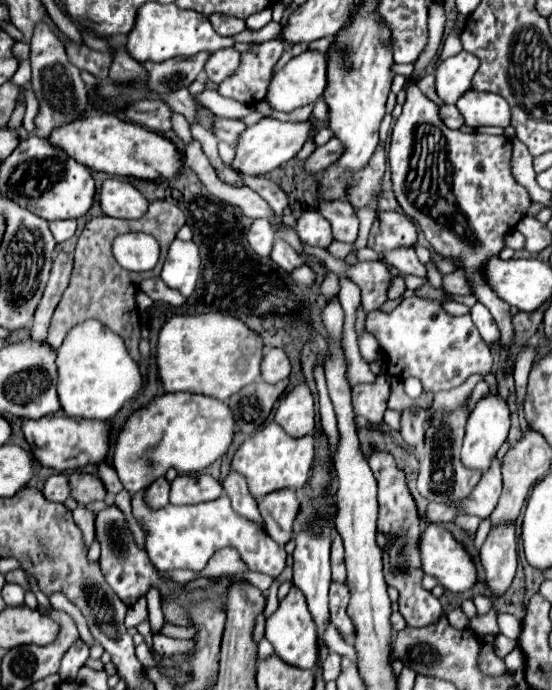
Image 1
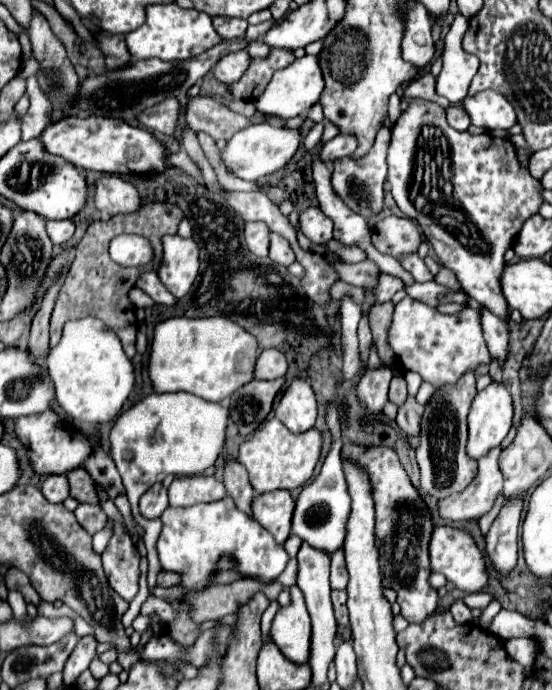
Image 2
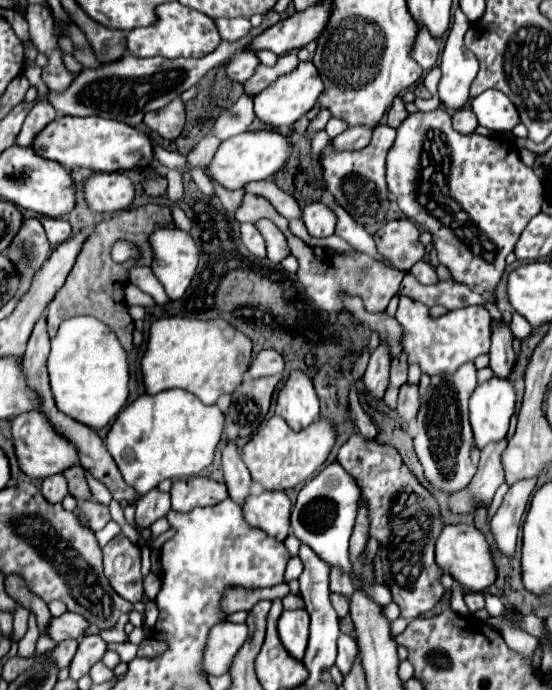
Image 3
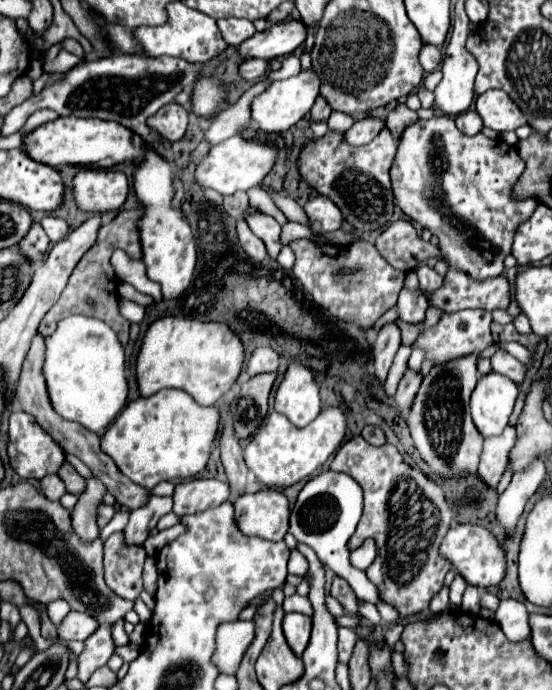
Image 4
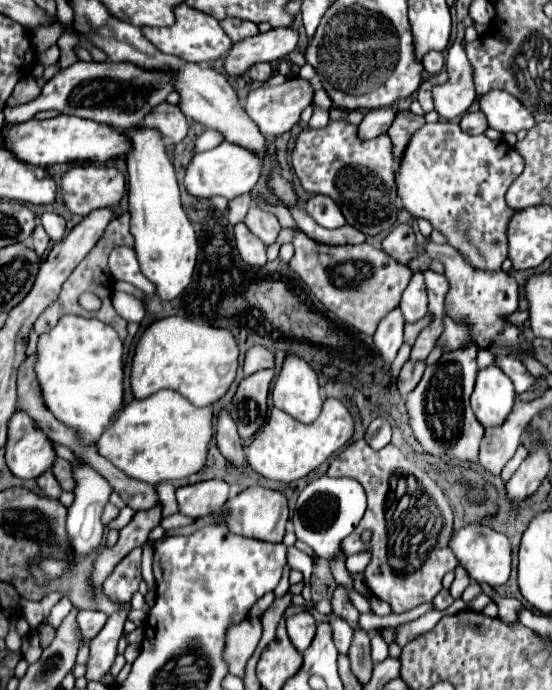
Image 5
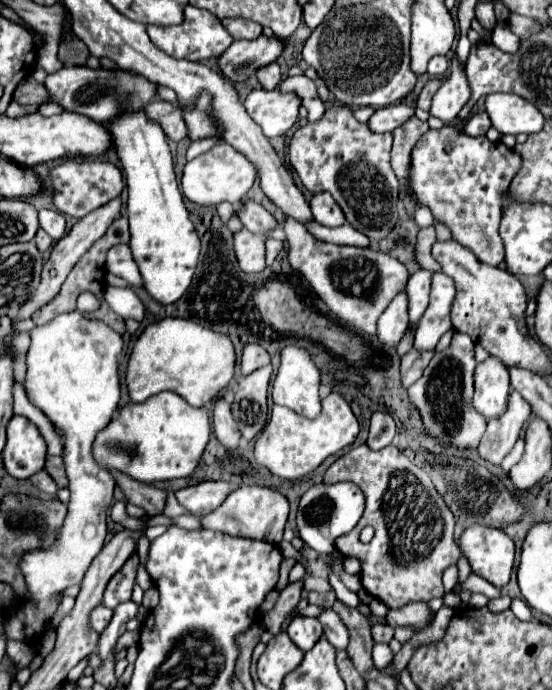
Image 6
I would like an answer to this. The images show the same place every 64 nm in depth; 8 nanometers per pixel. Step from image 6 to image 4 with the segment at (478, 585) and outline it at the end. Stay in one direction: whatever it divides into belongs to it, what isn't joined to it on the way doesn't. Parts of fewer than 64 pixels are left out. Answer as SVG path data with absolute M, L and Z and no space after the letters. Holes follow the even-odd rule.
M500 600L500 606L496 610L496 618L494 618L500 628L504 630L504 634L512 640L512 642L520 642L524 638L530 636L530 626L528 626L528 612L526 606L518 600Z

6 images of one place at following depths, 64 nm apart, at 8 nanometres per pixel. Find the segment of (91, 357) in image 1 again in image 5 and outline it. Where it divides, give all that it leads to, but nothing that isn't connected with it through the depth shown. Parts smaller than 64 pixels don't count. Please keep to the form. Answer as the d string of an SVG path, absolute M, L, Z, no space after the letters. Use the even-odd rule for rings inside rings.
M62 316L58 324L38 336L36 380L46 408L68 428L74 428L82 444L94 444L108 428L114 414L122 408L124 372L122 372L122 340L112 326L82 316Z

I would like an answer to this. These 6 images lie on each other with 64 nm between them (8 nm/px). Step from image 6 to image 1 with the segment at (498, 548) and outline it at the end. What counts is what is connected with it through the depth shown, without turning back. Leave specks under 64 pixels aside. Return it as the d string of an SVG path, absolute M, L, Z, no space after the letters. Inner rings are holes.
M428 524L420 540L420 554L422 554L422 570L430 576L436 576L446 590L464 592L476 584L474 556L452 536L450 530L436 524Z

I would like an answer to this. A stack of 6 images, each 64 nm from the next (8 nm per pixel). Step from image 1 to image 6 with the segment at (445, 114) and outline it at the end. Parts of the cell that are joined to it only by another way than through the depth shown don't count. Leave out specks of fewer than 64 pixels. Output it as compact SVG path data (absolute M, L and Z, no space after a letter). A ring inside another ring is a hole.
M478 112L478 114L472 114L468 122L464 122L464 132L470 136L480 136L480 134L486 134L490 126L492 126L490 116L486 112Z

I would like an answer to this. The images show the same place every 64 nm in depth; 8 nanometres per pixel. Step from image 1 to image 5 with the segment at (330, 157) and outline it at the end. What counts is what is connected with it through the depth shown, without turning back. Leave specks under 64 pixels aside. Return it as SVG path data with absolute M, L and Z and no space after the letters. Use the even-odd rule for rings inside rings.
M380 108L380 110L368 112L360 124L360 138L376 138L376 136L388 132L396 112L398 110L392 110L392 108Z

